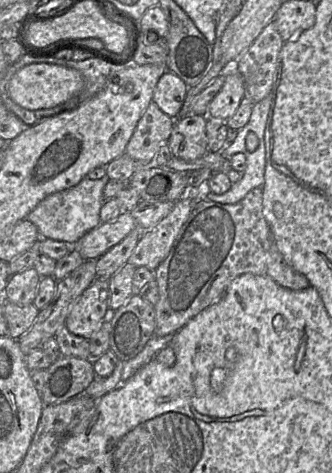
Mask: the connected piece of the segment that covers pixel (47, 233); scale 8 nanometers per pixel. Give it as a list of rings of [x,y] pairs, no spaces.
[[[107,175],[96,180],[86,176],[77,185],[47,196],[28,214],[26,219],[38,228],[41,238],[50,238],[74,245],[101,223],[100,209],[104,202],[103,190],[109,180]]]

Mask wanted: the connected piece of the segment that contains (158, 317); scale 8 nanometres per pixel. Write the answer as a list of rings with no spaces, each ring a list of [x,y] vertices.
[[[256,187],[235,204],[220,204],[210,200],[202,200],[194,204],[168,256],[154,270],[154,278],[159,291],[159,300],[153,306],[155,311],[154,335],[175,334],[202,310],[219,300],[231,282],[243,274],[266,276],[278,285],[295,291],[310,287],[308,279],[290,267],[279,252],[263,215],[262,199],[262,187]]]

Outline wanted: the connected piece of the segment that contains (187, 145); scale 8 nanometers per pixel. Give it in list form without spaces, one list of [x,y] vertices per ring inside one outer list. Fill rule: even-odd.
[[[186,115],[174,120],[168,145],[172,155],[193,161],[208,152],[205,115]]]

